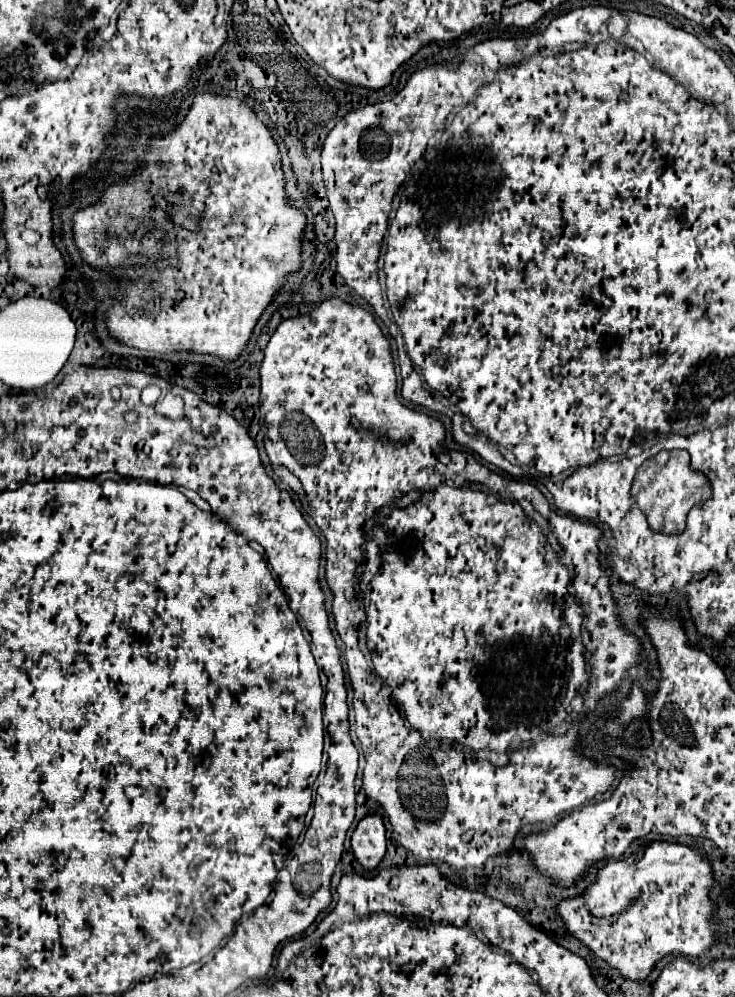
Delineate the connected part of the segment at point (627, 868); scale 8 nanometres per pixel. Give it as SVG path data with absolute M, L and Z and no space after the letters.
M651 842L641 860L633 864L607 864L597 874L597 882L579 898L563 900L557 914L565 920L569 932L587 944L599 958L631 980L643 980L655 962L667 954L701 956L715 944L713 902L707 898L713 886L709 862L697 852L677 842Z

